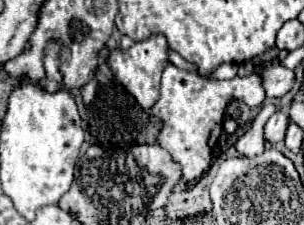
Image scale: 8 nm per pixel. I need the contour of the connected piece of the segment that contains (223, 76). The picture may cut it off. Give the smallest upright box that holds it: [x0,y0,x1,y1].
[210,63,238,80]

